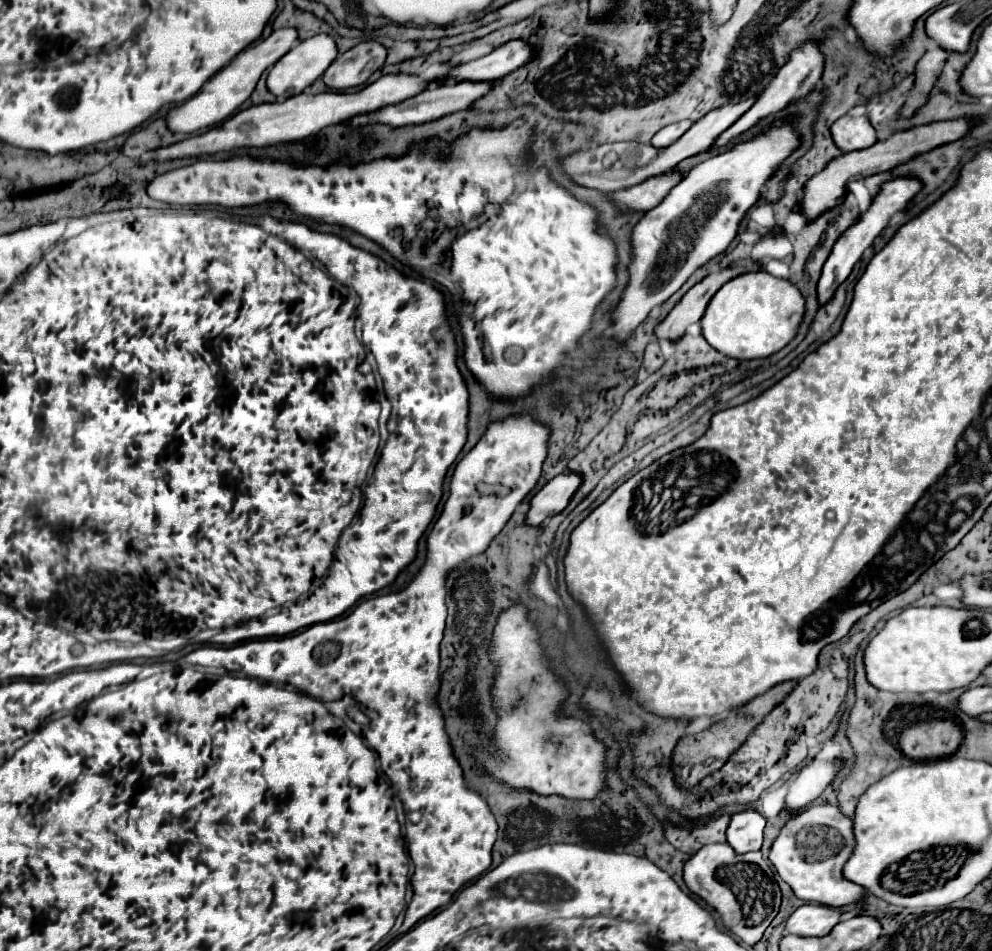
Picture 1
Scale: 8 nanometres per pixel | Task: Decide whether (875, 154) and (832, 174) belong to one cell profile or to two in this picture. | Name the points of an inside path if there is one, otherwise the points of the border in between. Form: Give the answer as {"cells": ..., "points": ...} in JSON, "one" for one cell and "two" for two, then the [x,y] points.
{"cells":"one","points":[[853,165]]}

